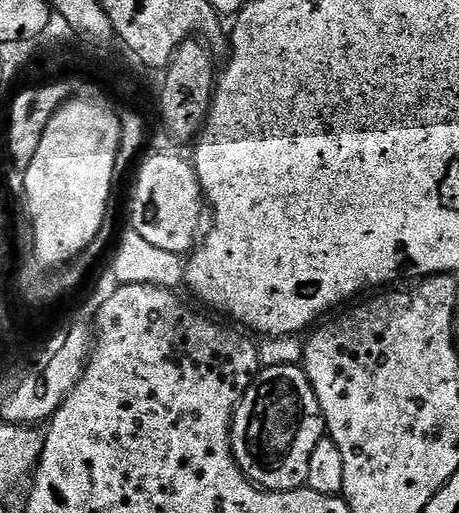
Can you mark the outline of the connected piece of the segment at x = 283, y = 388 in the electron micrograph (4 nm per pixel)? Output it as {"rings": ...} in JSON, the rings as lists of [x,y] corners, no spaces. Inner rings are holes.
{"rings":[[[300,364],[262,368],[233,410],[233,458],[245,476],[262,489],[288,493],[290,489],[302,488],[311,451],[324,436],[319,399],[315,399],[315,391]]]}

